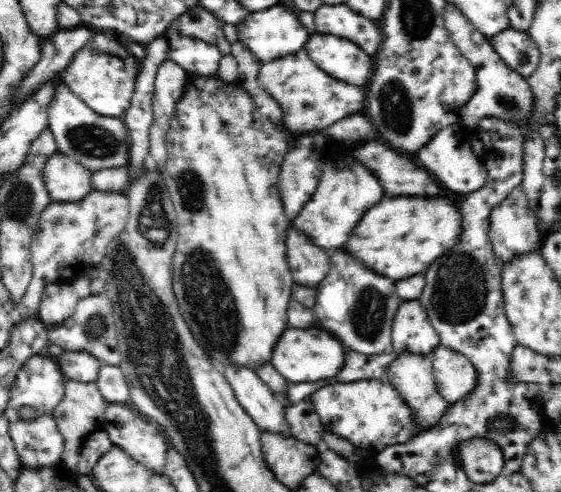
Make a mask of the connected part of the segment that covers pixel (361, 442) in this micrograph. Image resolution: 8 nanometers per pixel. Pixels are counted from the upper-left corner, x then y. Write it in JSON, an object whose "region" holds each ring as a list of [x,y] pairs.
{"region":[[[386,381],[336,382],[317,389],[308,397],[327,431],[365,451],[379,453],[393,445],[405,445],[423,433],[414,411]]]}

